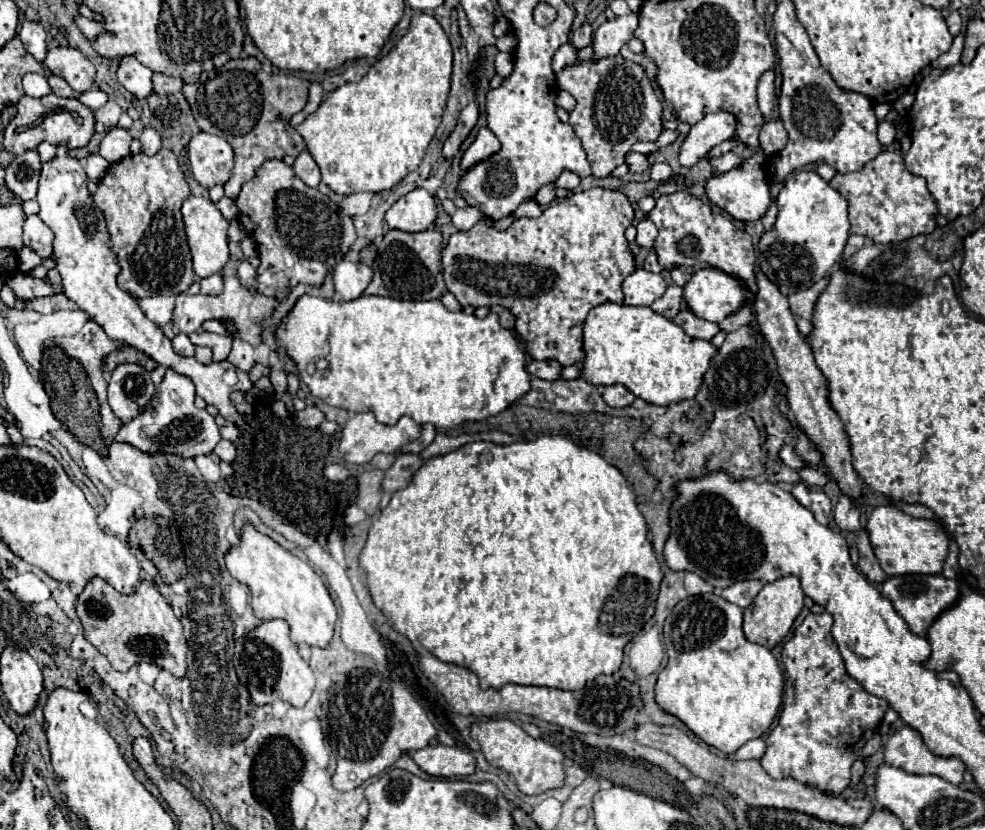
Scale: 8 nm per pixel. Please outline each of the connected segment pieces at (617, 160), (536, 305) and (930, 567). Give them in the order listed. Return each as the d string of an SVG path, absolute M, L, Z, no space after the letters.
M592 46L578 48L576 52L578 62L562 68L562 72L556 74L556 80L558 88L576 98L576 108L570 112L570 126L582 142L592 174L596 178L606 178L624 162L624 156L634 142L654 142L662 134L662 104L640 64L626 60L620 54L606 60L594 60Z
M596 186L550 204L540 218L516 218L506 230L478 222L466 232L452 234L442 250L446 288L462 306L500 304L508 308L516 318L514 328L534 360L556 360L562 366L582 362L582 326L586 314L608 300L622 304L622 282L636 270L634 256L624 238L624 230L632 218L634 208L624 192Z
M878 506L872 510L866 530L870 534L872 548L876 558L880 560L882 570L888 576L902 574L940 574L944 560L948 556L948 534L940 526L938 520L930 518L914 518L898 510L896 506Z

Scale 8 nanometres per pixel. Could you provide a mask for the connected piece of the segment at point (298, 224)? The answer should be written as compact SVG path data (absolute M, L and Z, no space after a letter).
M268 160L264 162L254 180L246 182L236 198L236 206L240 210L240 224L244 228L244 232L256 242L258 246L258 256L260 256L260 268L256 272L256 288L258 292L272 296L272 298L284 298L288 294L290 286L296 286L300 282L304 284L312 284L312 286L320 286L326 272L330 268L334 268L344 254L348 252L348 248L352 246L352 242L356 240L356 232L354 232L354 224L350 216L344 216L340 212L340 208L322 192L318 192L316 188L308 188L292 170L292 166L286 166L282 160Z

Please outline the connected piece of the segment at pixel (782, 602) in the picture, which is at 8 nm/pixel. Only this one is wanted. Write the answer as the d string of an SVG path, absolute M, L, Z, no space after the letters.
M784 576L776 582L766 584L758 592L754 602L744 610L744 636L750 642L762 644L766 648L774 648L790 632L796 616L802 610L802 600L804 600L804 592L802 592L800 580L796 576Z

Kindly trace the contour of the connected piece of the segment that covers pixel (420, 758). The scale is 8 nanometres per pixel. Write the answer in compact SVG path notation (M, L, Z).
M430 744L422 750L412 752L414 762L432 776L468 776L476 770L474 754L460 750L458 746L444 746L444 744Z

